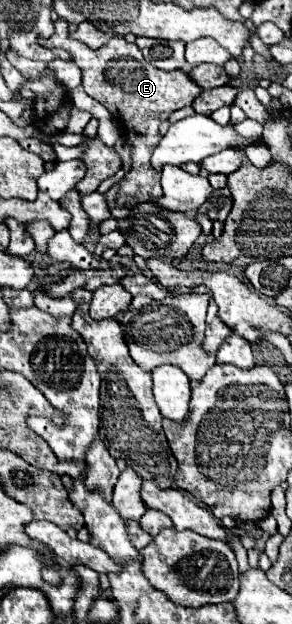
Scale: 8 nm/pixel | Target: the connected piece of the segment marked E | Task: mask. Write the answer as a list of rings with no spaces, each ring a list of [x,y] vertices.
[[[63,18],[57,20],[55,34],[49,40],[41,38],[39,42],[43,42],[43,46],[47,48],[63,48],[71,52],[73,62],[83,72],[83,90],[113,114],[113,118],[119,122],[119,128],[123,122],[121,134],[131,146],[131,170],[119,182],[119,196],[129,198],[125,208],[133,208],[139,202],[153,202],[161,198],[161,170],[155,170],[151,166],[151,152],[161,140],[159,124],[165,122],[175,110],[191,106],[191,102],[201,94],[201,88],[183,70],[165,72],[151,66],[143,58],[141,50],[135,44],[127,44],[123,38],[111,36],[111,40],[103,48],[89,50],[83,42],[69,38],[67,22]]]

